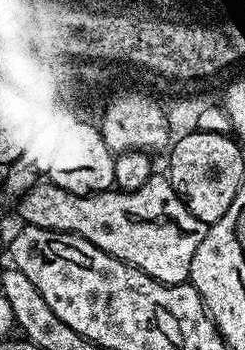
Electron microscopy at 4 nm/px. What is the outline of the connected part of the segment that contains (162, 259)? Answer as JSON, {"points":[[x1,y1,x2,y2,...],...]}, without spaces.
{"points":[[156,173,142,189,109,189,94,195,75,195,50,181,39,183,19,196,20,215,29,227,81,235,115,259,129,263,160,283,189,282,190,261,202,245,206,224,180,200,172,182]]}

